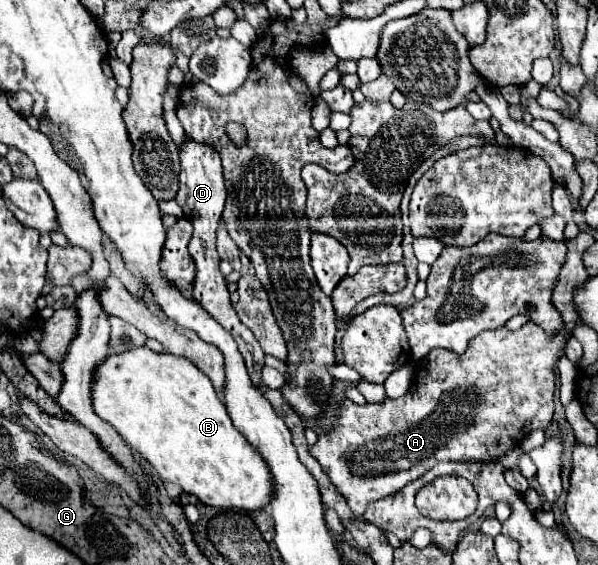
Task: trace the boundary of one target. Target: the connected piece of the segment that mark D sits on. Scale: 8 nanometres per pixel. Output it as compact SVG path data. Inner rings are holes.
M185 139L179 157L181 157L181 173L179 173L179 191L175 195L175 201L181 205L185 217L193 225L193 237L189 241L189 253L191 253L195 267L197 267L197 275L193 281L193 299L205 311L209 311L209 315L213 315L213 319L225 331L229 331L233 335L233 339L245 359L249 377L255 385L255 381L261 381L263 349L257 345L255 335L239 321L235 309L229 301L229 291L225 285L225 277L219 271L219 257L215 251L215 231L217 231L217 225L219 225L219 219L223 213L223 205L227 199L227 189L225 189L225 181L223 181L223 173L221 173L221 159L213 147L207 147L207 145L189 141L189 139Z

